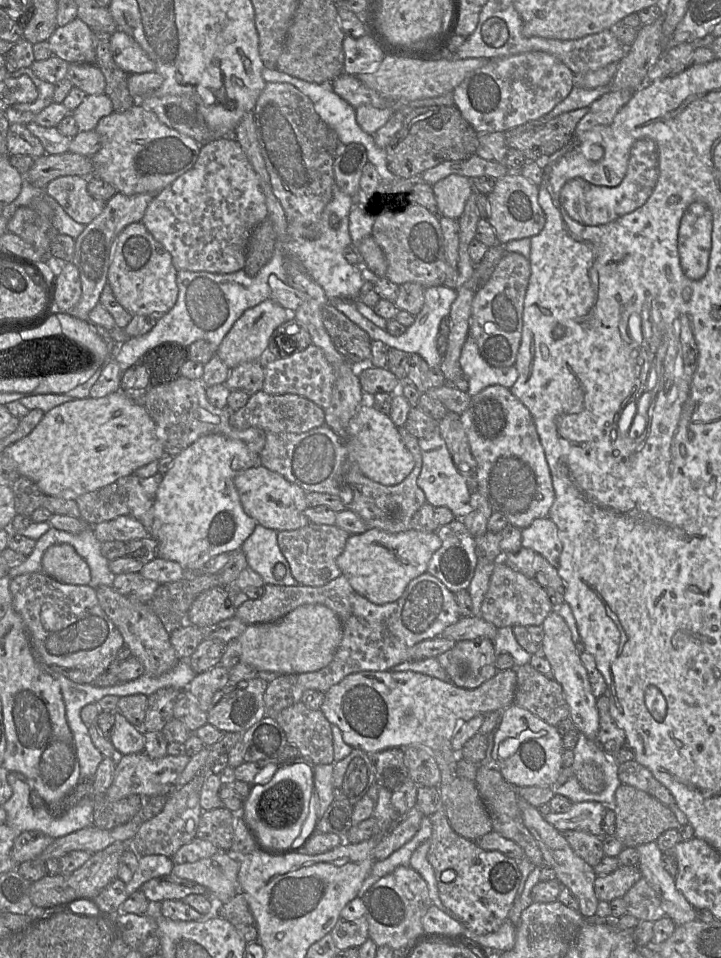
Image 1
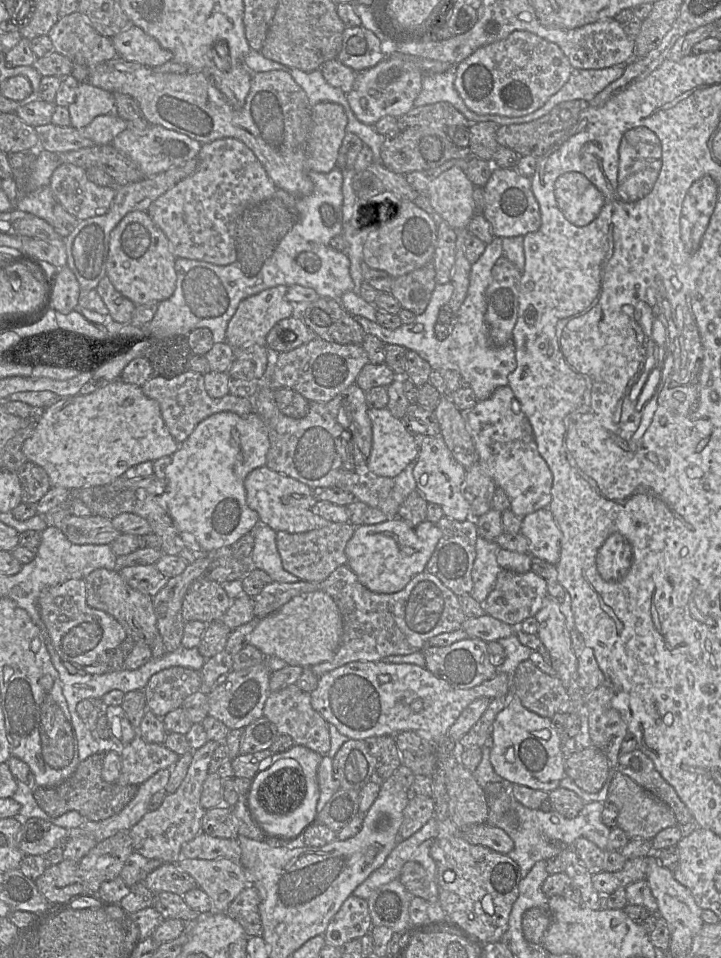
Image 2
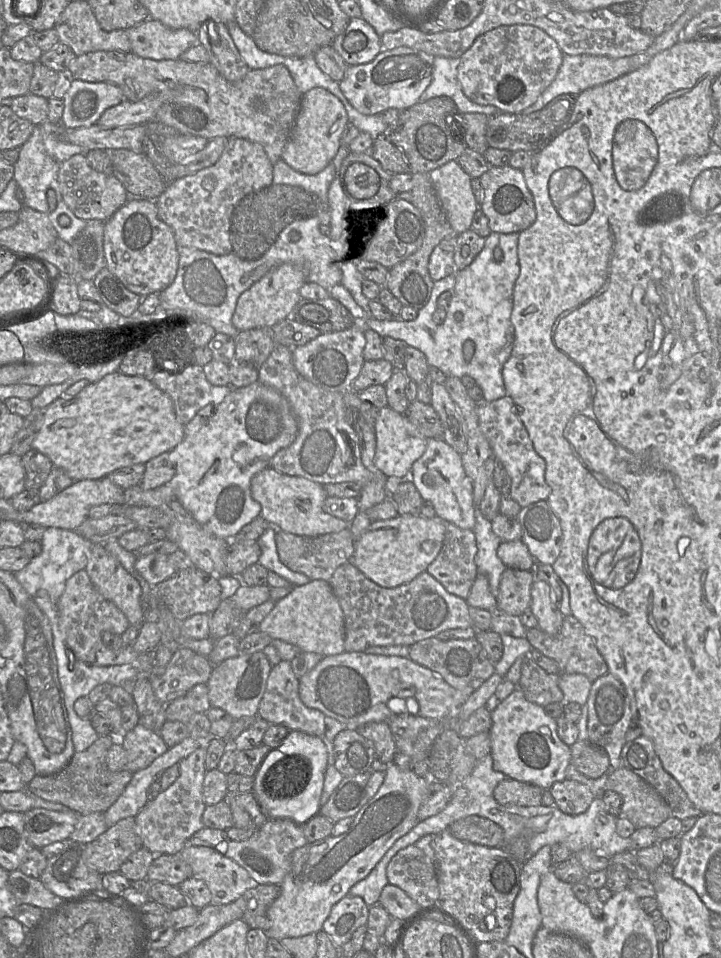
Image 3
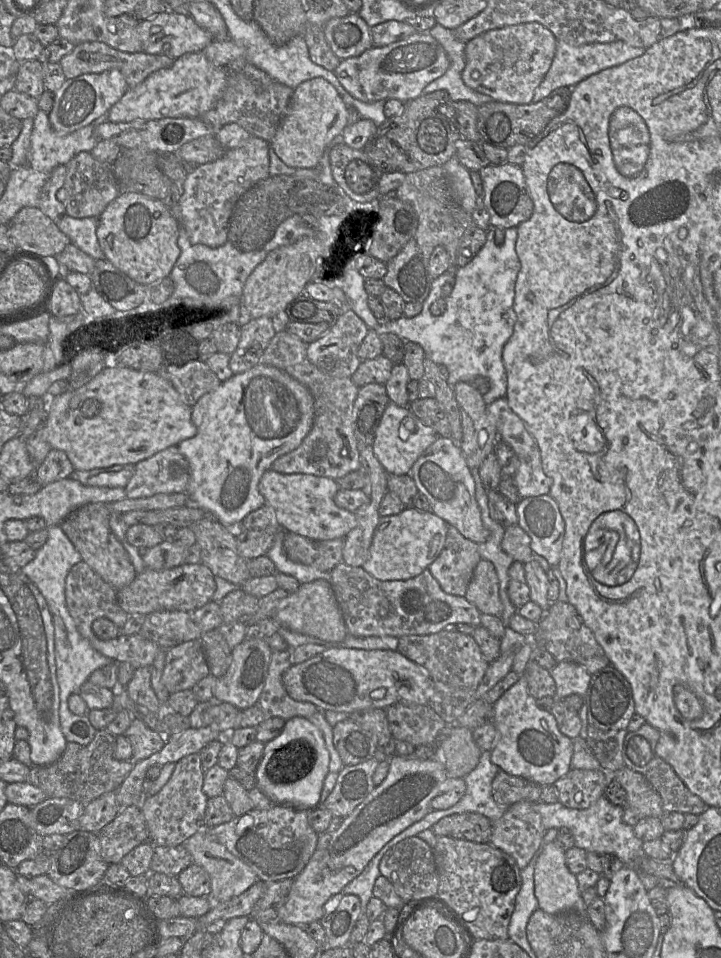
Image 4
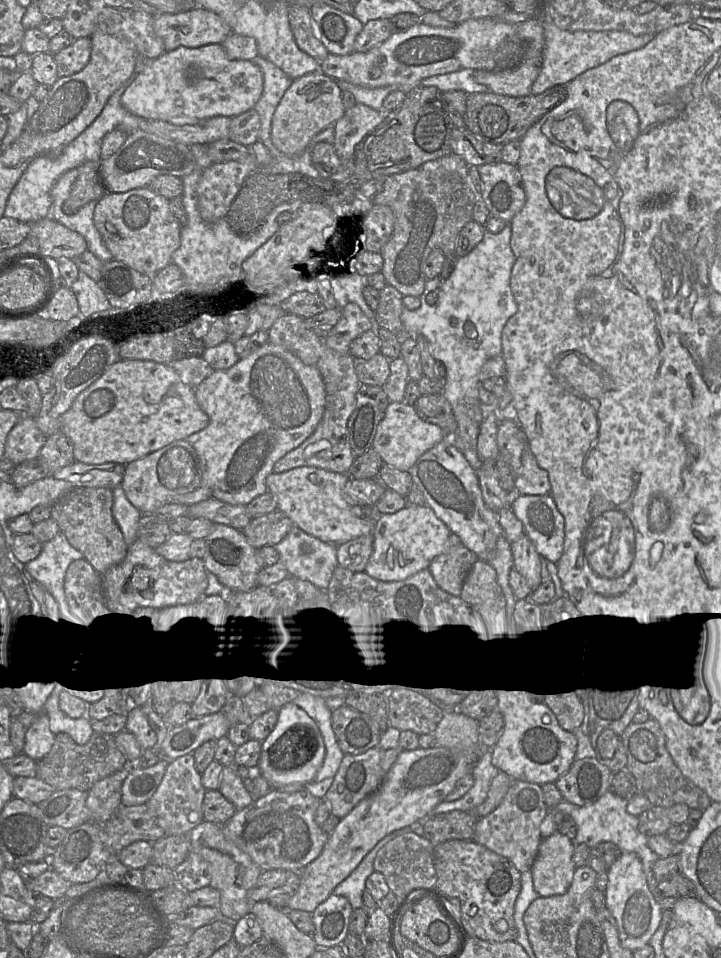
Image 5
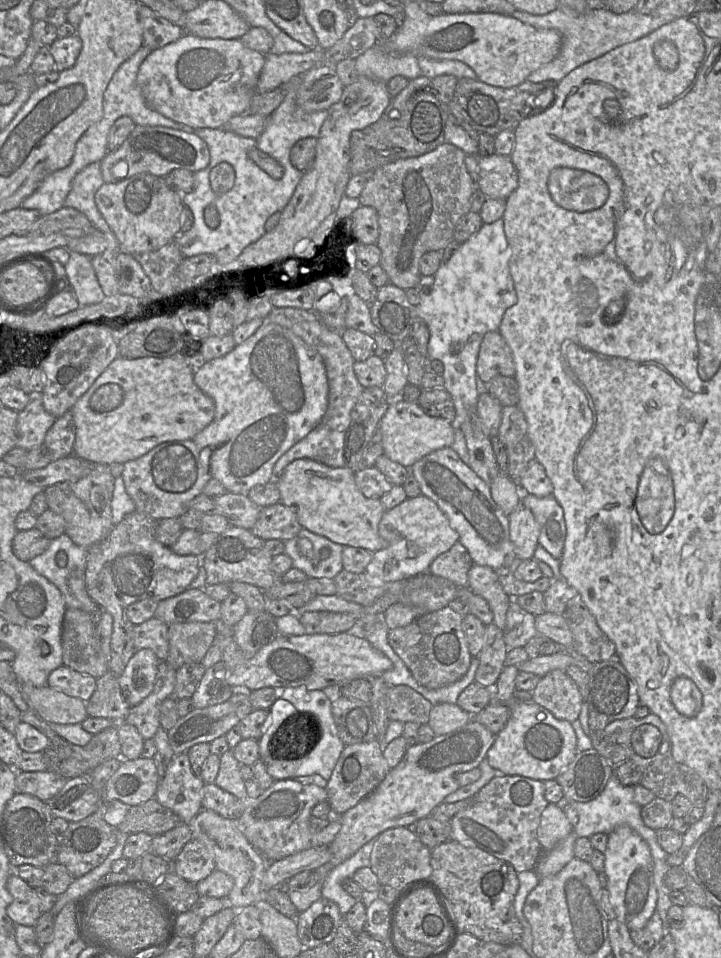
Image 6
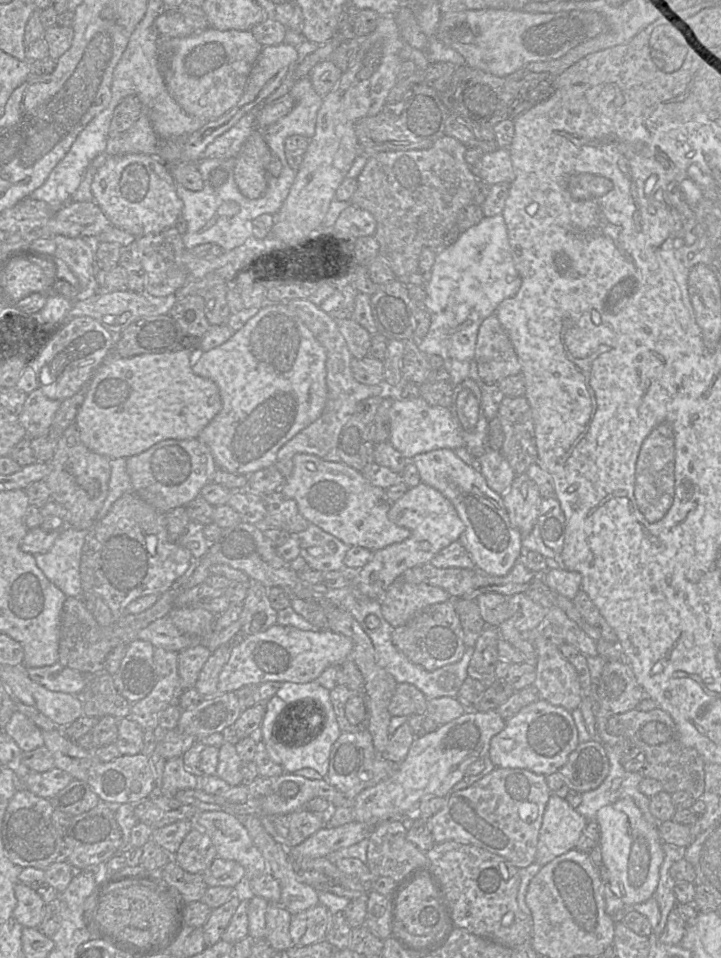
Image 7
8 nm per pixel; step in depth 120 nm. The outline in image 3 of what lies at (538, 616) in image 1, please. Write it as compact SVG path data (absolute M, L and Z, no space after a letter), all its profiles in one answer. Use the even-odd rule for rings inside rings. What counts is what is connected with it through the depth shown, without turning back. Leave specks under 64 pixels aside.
M506 567L500 577L496 611L521 616L530 609L531 586L535 578L534 571Z

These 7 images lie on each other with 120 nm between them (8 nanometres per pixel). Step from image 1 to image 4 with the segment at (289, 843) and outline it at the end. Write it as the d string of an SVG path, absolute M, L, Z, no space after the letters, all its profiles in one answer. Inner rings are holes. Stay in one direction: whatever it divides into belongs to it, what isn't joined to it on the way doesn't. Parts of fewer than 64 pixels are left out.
M325 710L308 718L286 720L279 736L264 746L264 756L255 773L256 786L274 803L295 808L313 809L320 805L320 795L326 775L343 768L343 762L333 743L333 727L327 722Z

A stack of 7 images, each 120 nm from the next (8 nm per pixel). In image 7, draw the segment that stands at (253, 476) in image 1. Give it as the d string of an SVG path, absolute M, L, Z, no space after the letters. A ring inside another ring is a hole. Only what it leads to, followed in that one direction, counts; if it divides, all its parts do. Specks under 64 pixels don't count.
M296 454L292 474L279 490L295 500L299 512L311 524L349 546L360 546L375 552L400 543L411 535L410 530L389 520L388 511L393 502L389 501L386 490L372 485L361 472L343 462L325 461L312 454Z

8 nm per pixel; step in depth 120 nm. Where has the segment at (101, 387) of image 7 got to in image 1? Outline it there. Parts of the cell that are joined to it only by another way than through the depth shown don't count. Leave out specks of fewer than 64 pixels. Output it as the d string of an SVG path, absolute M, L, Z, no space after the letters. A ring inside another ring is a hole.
M122 390L102 398L72 399L46 412L26 437L8 446L4 452L16 463L20 476L31 479L46 496L76 500L82 494L105 487L134 472L164 454L156 425L141 404Z

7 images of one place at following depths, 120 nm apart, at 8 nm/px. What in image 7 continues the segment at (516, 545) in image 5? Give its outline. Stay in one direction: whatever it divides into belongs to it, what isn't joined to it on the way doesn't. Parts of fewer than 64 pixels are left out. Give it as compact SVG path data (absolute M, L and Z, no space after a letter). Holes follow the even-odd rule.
M526 473L516 475L511 487L502 495L510 522L520 531L522 539L537 523L542 496L538 486Z

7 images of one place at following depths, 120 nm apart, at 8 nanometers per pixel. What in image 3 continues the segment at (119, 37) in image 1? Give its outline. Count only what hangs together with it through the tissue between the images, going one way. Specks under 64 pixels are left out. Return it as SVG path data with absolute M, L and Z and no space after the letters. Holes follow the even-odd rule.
M149 18L126 30L131 52L154 60L175 60L198 43L198 36L186 28L172 29Z

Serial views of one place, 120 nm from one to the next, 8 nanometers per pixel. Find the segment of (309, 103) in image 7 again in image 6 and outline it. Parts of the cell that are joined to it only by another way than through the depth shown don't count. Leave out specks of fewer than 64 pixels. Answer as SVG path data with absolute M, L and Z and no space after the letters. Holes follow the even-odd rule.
M293 77L291 80L289 80L283 86L286 89L286 96L284 97L284 99L281 102L281 104L272 113L272 115L270 117L268 117L268 124L266 125L265 130L263 131L263 133L256 140L257 141L257 149L259 149L260 151L268 154L272 158L274 158L283 167L284 172L283 172L283 176L280 178L280 180L282 178L284 178L284 176L286 175L286 168L287 168L288 164L295 171L298 171L298 172L300 172L302 174L304 173L304 172L301 172L300 170L296 169L292 165L292 163L290 161L290 151L291 151L293 145L297 141L299 141L300 139L303 139L303 138L315 138L315 139L318 139L318 137L320 135L321 127L322 127L325 119L328 116L328 111L326 111L326 110L312 112L312 113L306 113L303 110L301 110L300 108L298 108L297 103L296 103L296 99L297 99L297 91L299 89L300 85L301 85L301 77Z

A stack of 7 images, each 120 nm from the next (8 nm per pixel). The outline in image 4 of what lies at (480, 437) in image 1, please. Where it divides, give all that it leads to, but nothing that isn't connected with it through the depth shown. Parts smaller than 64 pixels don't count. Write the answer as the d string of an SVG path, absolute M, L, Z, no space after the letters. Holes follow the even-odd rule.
M506 397L499 398L489 404L487 410L499 433L500 441L507 443L519 459L519 466L513 478L521 498L549 494L552 480L543 471L537 443L527 430L525 423L511 410Z

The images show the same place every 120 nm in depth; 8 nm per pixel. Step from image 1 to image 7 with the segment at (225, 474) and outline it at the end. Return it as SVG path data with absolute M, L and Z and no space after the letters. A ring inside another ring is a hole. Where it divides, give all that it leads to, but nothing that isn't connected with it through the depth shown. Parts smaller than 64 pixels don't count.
M285 304L265 305L261 307L258 313L249 319L240 330L235 332L228 341L207 352L203 352L198 362L192 367L193 372L197 376L213 381L218 386L222 408L214 419L202 430L197 439L209 447L218 469L233 474L249 476L260 469L275 464L279 449L298 432L314 422L321 415L325 407L327 401L325 363L325 348L316 340L301 319Z

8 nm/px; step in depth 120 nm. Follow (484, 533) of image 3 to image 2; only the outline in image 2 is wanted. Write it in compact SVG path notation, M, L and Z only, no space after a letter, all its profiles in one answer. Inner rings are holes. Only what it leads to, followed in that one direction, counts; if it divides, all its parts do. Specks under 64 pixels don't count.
M477 537L476 557L472 568L473 589L470 595L481 604L493 590L497 575L502 570L497 562L497 552L500 549L496 541Z

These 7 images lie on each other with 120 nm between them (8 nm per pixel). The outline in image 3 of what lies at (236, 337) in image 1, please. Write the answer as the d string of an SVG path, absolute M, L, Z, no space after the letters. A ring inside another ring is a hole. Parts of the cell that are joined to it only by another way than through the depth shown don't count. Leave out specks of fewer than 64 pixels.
M285 263L274 268L239 296L232 316L233 326L239 332L256 328L271 328L288 318L301 299L299 290L306 282L304 273L294 264Z

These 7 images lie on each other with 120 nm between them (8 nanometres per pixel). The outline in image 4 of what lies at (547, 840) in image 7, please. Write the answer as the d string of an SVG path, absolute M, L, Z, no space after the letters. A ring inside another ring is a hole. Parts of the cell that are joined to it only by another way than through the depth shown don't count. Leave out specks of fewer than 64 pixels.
M555 841L539 850L534 868L534 894L539 908L546 913L587 913L576 876L566 866L565 851Z

